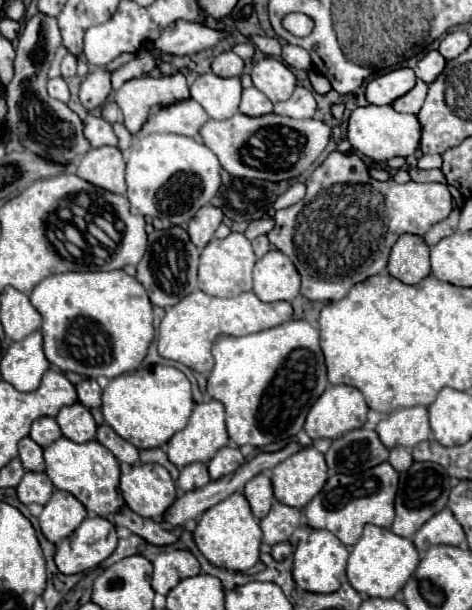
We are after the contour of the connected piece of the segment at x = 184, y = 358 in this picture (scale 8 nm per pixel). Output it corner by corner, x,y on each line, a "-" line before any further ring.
194,290
192,294
184,296
178,304
166,310
166,316
158,328
158,352
168,360
182,362
184,366
210,372
214,366
214,358
210,354
210,346
216,336
230,334
230,336
248,336
260,330
274,328
282,322
292,318
292,306
288,302
272,302
266,304
258,300
254,292
244,292
236,298
216,298
208,296
202,290

